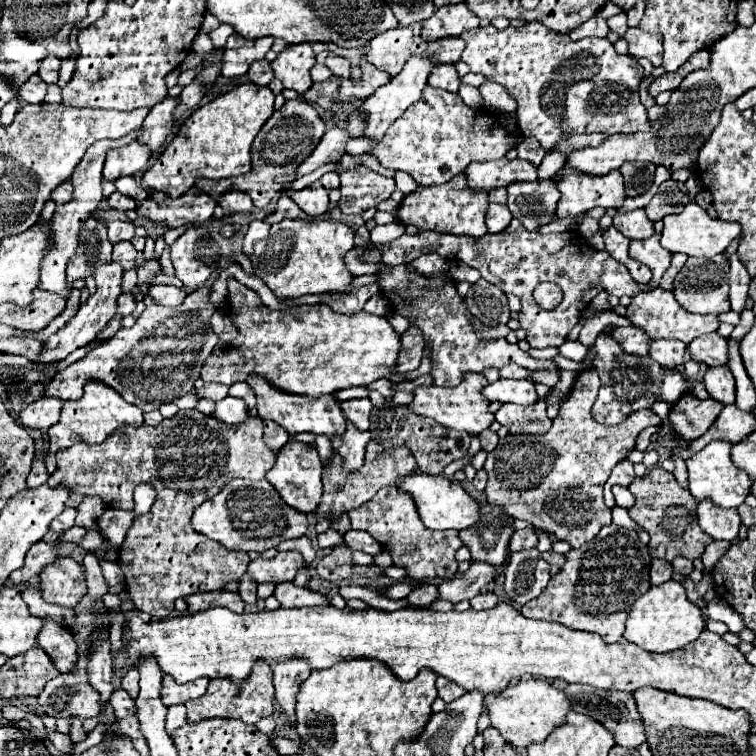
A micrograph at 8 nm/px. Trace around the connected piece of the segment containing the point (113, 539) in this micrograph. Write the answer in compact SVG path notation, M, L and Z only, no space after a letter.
M108 507L104 511L104 515L98 519L100 525L100 533L114 545L120 547L124 543L126 531L130 529L132 521L134 521L134 511L120 511L114 507Z

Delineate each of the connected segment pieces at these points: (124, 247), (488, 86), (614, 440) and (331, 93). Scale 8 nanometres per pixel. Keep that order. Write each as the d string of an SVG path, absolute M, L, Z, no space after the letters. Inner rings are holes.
M120 241L114 243L114 251L112 251L112 261L120 263L124 271L130 271L136 267L136 249L130 241Z
M486 81L478 89L480 89L480 95L484 99L484 107L486 109L498 111L498 113L516 111L516 101L512 99L512 95L502 85L496 85L492 81Z
M582 369L566 395L566 399L560 405L558 417L552 421L552 429L544 435L506 435L498 441L496 449L488 453L488 459L484 463L484 469L488 473L488 485L484 489L488 501L492 505L502 507L506 515L512 519L526 519L538 529L546 533L554 533L558 539L568 541L572 547L580 547L586 541L594 539L598 531L604 525L612 523L610 509L604 505L602 499L602 487L606 479L610 477L612 467L626 457L628 449L634 449L636 437L642 429L650 425L660 425L662 419L648 409L642 409L638 413L632 413L622 425L606 427L592 419L590 409L597 399L600 388L600 378L596 369Z
M362 53L362 79L343 79L334 77L330 81L315 82L304 93L304 100L316 104L323 110L332 109L332 105L338 102L354 102L356 99L364 99L372 95L380 85L386 85L390 81L390 75L384 71L378 71L374 65L370 65L364 59Z

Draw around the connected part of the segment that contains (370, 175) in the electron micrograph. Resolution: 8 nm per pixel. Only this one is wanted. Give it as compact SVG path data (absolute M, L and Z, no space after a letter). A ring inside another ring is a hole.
M358 165L354 169L340 173L340 191L342 197L338 207L346 215L360 215L362 211L376 207L380 201L388 199L394 189L394 177L384 177L366 165Z

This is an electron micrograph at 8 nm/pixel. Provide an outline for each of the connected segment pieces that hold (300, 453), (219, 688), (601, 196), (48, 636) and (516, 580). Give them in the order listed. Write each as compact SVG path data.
M292 439L276 453L276 465L266 473L266 479L290 507L298 509L300 513L312 513L322 495L320 475L322 475L322 461L318 457L316 447Z
M256 661L250 677L246 679L246 685L234 685L224 679L212 679L208 685L208 691L202 695L202 699L186 701L188 709L188 723L198 723L200 719L214 719L214 717L226 717L226 719L240 719L244 723L256 725L260 719L270 717L274 713L274 685L272 685L272 671L266 661Z
M570 169L560 173L558 189L562 193L558 201L556 215L562 217L578 217L592 207L622 207L626 199L626 187L622 181L622 173L610 171L602 177L592 177L584 173L576 173Z
M42 619L42 633L38 633L38 645L50 655L58 671L70 671L76 661L76 643L72 633L58 625L54 619Z
M536 547L510 553L508 565L504 569L504 591L512 601L524 605L526 601L538 597L548 581L550 563L542 559Z

